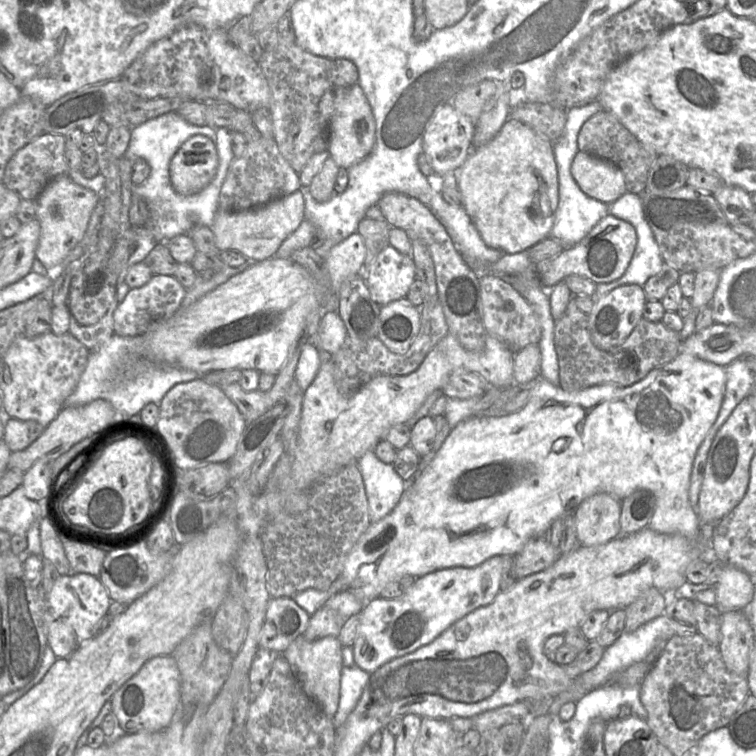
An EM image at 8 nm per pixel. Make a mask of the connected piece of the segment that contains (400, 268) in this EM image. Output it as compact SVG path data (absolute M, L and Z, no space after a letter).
M389 244L370 265L366 284L372 299L384 306L406 297L415 279L412 256L399 252Z

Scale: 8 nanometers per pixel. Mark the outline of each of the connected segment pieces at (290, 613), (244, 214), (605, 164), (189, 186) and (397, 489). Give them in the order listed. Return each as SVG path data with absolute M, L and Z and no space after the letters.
M291 597L271 598L259 635L259 647L281 654L292 641L304 636L310 615Z
M299 189L254 209L239 212L218 211L210 228L219 251L235 250L249 261L258 262L274 257L282 243L304 219L305 201Z
M587 152L576 153L571 174L586 195L607 205L627 191L624 174L617 165Z
M197 134L185 141L172 157L170 181L178 194L192 195L212 181L217 167L216 143L207 136Z
M374 450L367 451L359 460L371 523L387 516L398 504L406 489L406 481L392 464L378 459Z

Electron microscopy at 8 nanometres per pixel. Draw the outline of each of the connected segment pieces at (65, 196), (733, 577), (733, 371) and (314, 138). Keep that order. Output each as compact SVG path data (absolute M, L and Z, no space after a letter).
M69 175L54 178L37 197L36 218L41 232L35 256L48 270L56 270L83 239L99 200L100 195L75 183Z
M724 565L716 584L716 607L720 613L744 610L753 599L755 586L749 575L736 567Z
M742 357L726 366L726 386L721 408L714 422L722 426L735 407L755 388L754 373Z
M281 41L272 50L264 51L258 63L271 89L269 111L274 140L282 156L299 174L314 154L327 149L333 91L358 83L358 69L349 59L314 55L296 43Z

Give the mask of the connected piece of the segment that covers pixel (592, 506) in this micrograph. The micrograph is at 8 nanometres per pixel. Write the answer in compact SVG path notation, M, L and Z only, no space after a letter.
M595 493L575 509L578 545L597 546L621 535L621 500L608 493Z

